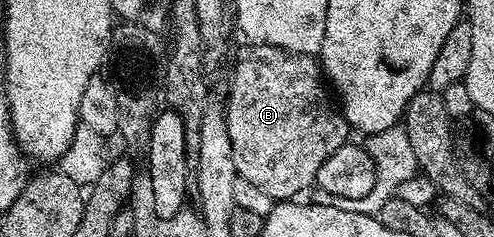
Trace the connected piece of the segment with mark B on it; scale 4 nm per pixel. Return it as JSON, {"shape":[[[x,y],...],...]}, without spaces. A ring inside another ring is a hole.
{"shape":[[[248,44],[245,47],[232,66],[228,99],[222,102],[236,173],[250,180],[250,184],[262,188],[262,192],[273,200],[292,200],[303,195],[300,193],[308,185],[311,187],[315,183],[318,168],[322,168],[322,164],[326,164],[326,160],[330,160],[330,156],[349,141],[350,127],[333,99],[332,102],[328,99],[329,87],[322,77],[321,63],[315,57],[291,54],[273,46]]]}

